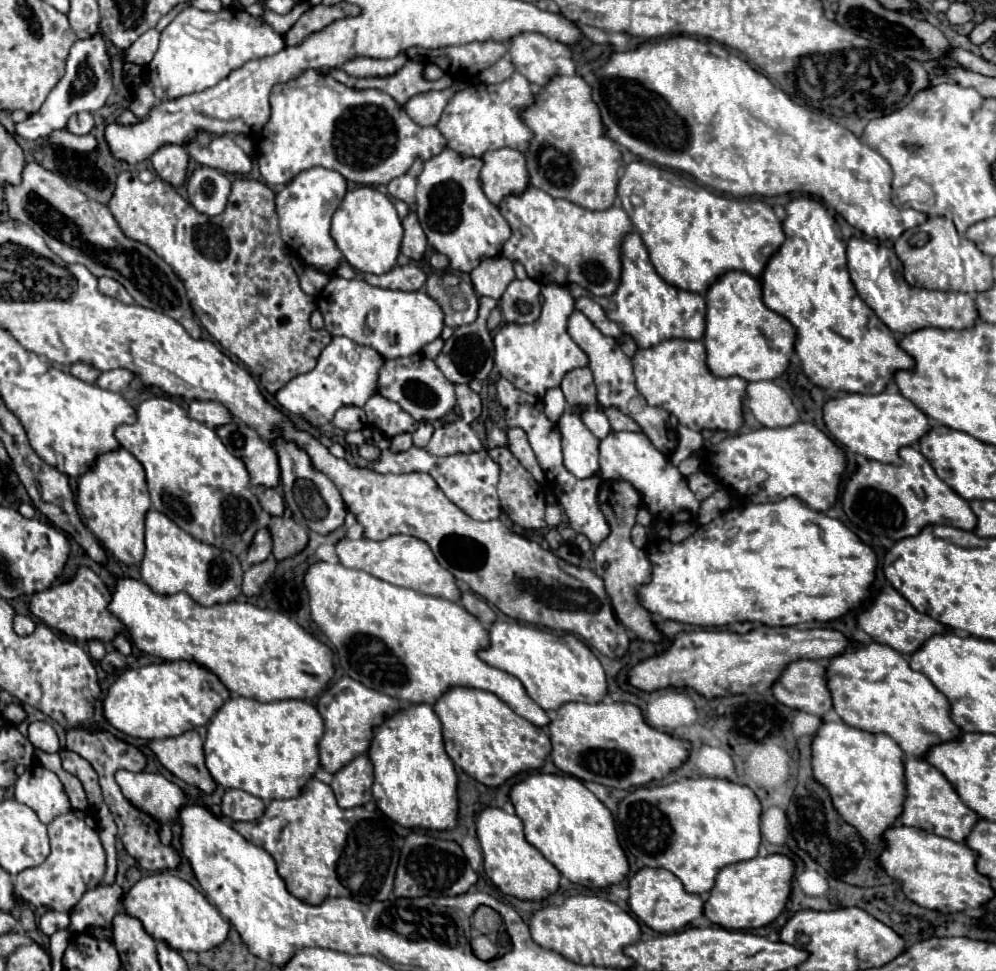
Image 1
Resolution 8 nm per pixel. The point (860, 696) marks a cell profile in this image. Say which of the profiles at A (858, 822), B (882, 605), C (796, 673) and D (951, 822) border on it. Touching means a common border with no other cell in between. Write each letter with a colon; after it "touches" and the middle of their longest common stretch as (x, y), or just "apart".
A: touches (873, 733)
B: touches (888, 645)
C: touches (827, 687)
D: touches (913, 756)

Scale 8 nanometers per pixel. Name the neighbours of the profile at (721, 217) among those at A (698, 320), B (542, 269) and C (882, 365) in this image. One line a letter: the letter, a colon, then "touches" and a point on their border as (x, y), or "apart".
A: touches (656, 270)
B: touches (627, 214)
C: touches (780, 244)

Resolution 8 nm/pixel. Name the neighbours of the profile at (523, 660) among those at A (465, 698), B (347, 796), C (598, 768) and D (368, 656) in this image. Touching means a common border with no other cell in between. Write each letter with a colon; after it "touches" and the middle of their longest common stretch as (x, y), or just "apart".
A: apart
B: apart
C: touches (580, 701)
D: touches (507, 673)

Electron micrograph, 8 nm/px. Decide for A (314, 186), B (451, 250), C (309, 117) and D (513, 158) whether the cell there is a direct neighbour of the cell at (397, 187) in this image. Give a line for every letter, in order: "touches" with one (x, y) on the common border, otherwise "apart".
A: apart
B: touches (416, 184)
C: touches (405, 171)
D: apart

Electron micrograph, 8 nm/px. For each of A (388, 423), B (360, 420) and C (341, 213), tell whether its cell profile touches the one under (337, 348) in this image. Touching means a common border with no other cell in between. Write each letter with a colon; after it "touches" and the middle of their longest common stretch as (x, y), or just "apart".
A: touches (368, 398)
B: touches (344, 406)
C: apart

